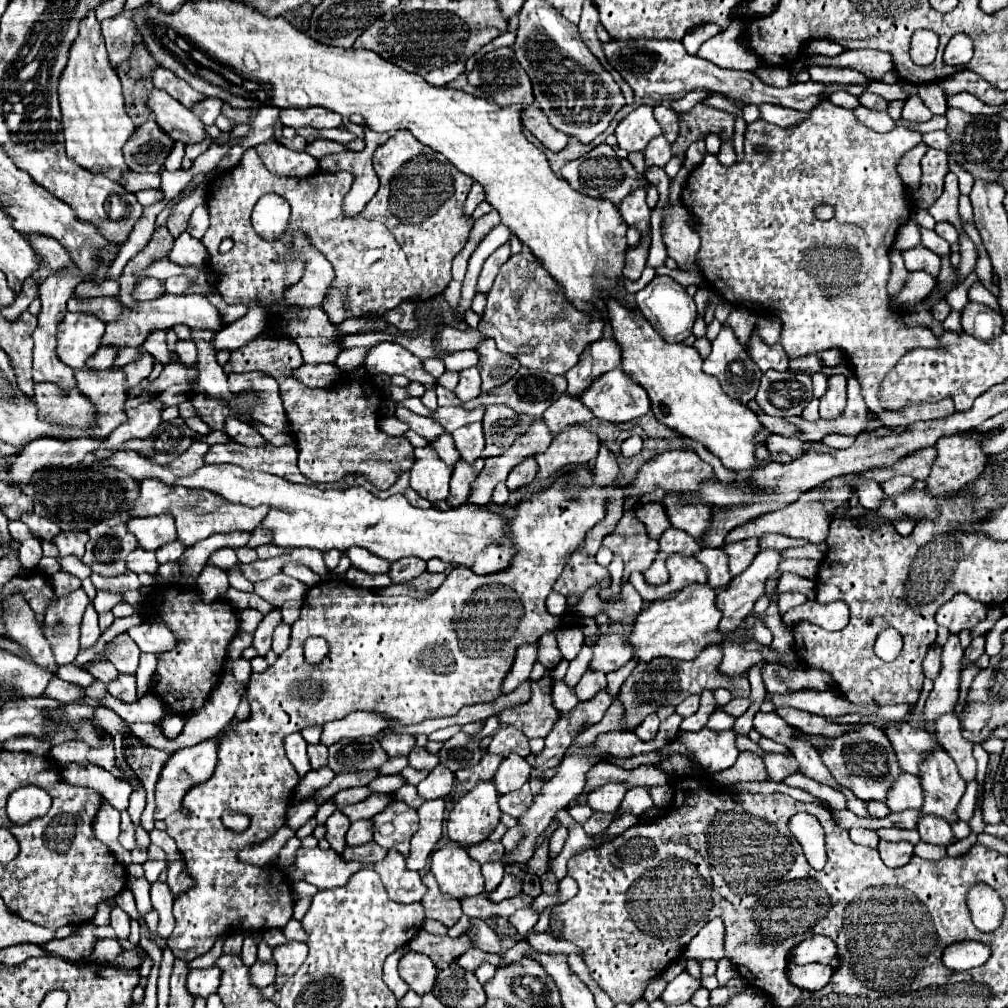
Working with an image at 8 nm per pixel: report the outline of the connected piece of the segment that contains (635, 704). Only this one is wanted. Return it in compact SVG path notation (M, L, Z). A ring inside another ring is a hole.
M711 645L705 651L701 651L693 661L679 661L679 659L653 659L651 663L639 663L633 673L627 677L627 681L623 683L623 689L619 691L617 699L621 701L623 709L625 709L625 731L633 731L639 723L643 723L643 719L651 713L657 713L659 707L663 705L673 705L677 707L687 695L701 695L705 689L713 691L719 687L725 689L739 689L739 687L747 687L747 677L739 677L739 679L727 679L727 675L721 675L717 671L721 659L721 647L719 645Z

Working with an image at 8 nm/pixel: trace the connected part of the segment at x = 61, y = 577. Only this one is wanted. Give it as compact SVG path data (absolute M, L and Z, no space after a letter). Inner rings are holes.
M55 573L55 581L51 581L55 595L69 595L71 591L79 589L81 581L69 573Z

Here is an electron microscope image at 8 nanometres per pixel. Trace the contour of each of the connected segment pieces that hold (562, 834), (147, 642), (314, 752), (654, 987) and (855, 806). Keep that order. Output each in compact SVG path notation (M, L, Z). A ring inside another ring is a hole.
M557 827L557 829L553 831L553 835L551 835L551 839L549 839L549 855L551 855L551 857L559 855L559 851L563 849L563 843L565 843L567 835L569 835L569 829L567 829L567 827Z
M151 613L139 627L131 627L129 637L139 645L141 651L149 653L165 653L177 647L173 631L165 627L165 621L157 613Z
M317 743L317 745L309 745L307 747L307 753L309 753L309 759L311 759L311 767L313 769L319 769L319 767L325 767L327 765L327 747Z
M655 977L655 979L651 979L651 983L647 985L647 991L645 991L645 995L643 995L643 999L647 1001L647 1003L651 1003L651 1001L655 1001L661 993L663 993L663 989L665 989L665 979L663 977Z
M843 789L841 793L847 797L847 801L849 801L849 805L847 805L847 807L849 807L855 815L859 815L859 817L869 817L869 811L867 811L867 807L865 807L865 801L857 799L849 789Z

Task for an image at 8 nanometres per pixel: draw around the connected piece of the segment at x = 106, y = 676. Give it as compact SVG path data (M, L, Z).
M109 661L93 663L93 665L89 667L89 673L91 673L95 679L103 681L103 683L111 683L111 679L117 679L117 675L119 675L119 671L117 671L117 669L113 667L113 663L109 663Z

